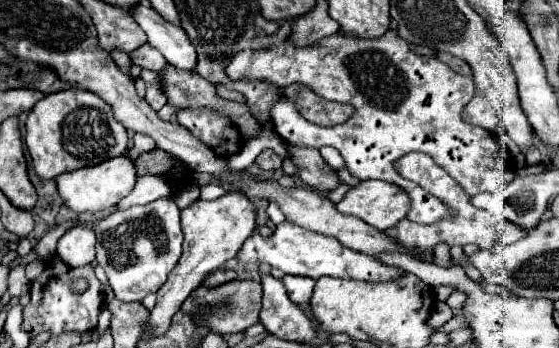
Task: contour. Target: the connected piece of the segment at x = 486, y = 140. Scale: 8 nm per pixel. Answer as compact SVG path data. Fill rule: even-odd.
M387 30L379 38L355 38L337 32L313 46L297 46L291 40L285 40L261 50L249 48L235 54L225 72L231 80L257 80L273 84L275 88L301 82L319 96L327 96L327 100L353 104L355 114L347 122L323 128L305 120L297 112L295 102L281 96L271 106L271 122L275 132L289 144L337 148L345 158L349 172L359 180L377 178L405 188L411 198L407 218L413 222L431 224L445 218L449 212L441 200L395 172L393 162L407 152L417 150L429 154L457 184L461 184L467 196L495 192L513 180L513 172L503 170L495 160L495 152L501 148L497 136L485 128L467 124L461 118L463 108L475 96L473 78L453 72L435 56L415 54L411 44L395 30Z

